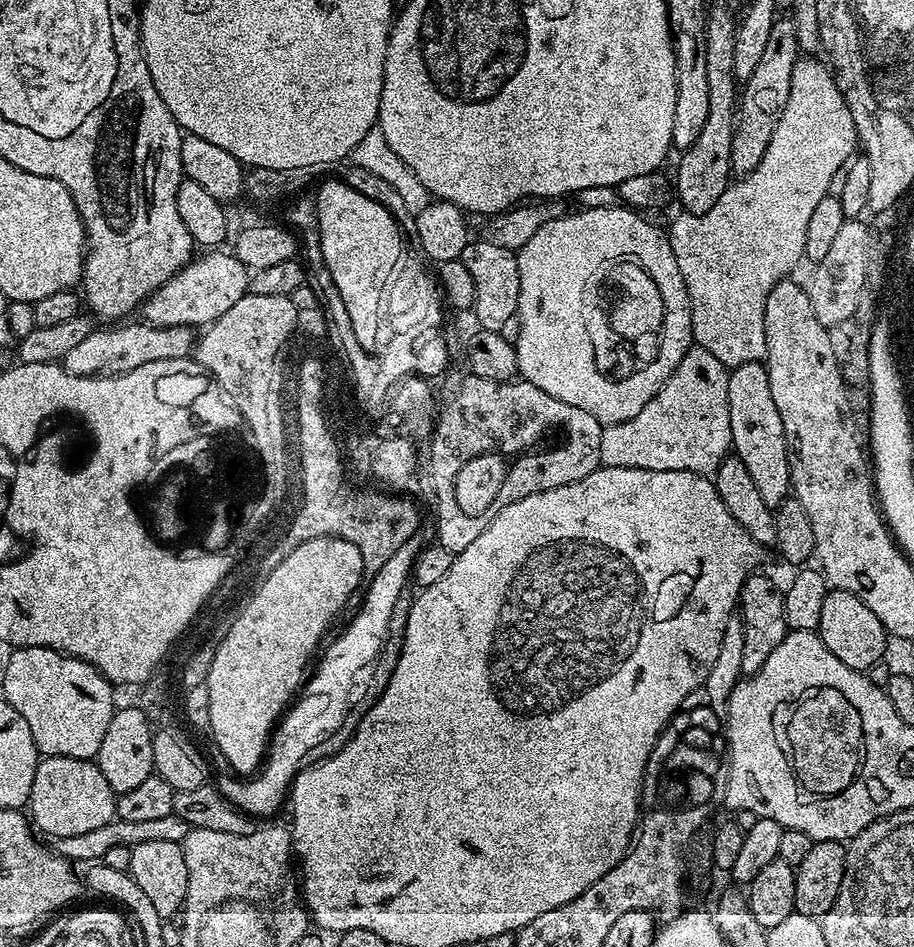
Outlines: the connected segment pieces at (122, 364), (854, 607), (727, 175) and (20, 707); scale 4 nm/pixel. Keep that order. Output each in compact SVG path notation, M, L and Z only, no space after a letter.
M124 322L119 326L104 326L101 332L99 329L86 334L83 342L77 342L65 354L62 361L64 369L70 374L78 374L79 376L98 376L101 374L118 376L122 372L138 370L138 366L146 366L146 362L182 360L193 351L193 329L182 326L154 326L143 322L128 323L132 322Z
M832 588L826 594L822 602L822 618L818 618L816 632L820 641L838 658L838 662L846 662L854 670L867 673L869 668L873 668L885 659L888 651L887 630L878 622L871 610L864 605L862 598L850 594L850 590L845 588Z
M716 4L707 9L704 25L704 49L706 50L706 78L708 80L709 99L708 117L702 125L702 131L690 147L679 153L674 176L674 196L680 199L680 208L690 214L706 214L718 198L728 188L733 179L732 143L736 129L736 109L738 107L738 81L734 74L734 42L738 23L734 14L724 4Z
M18 648L9 653L8 661L4 664L2 696L10 706L14 706L14 710L18 710L18 714L22 714L22 718L26 718L30 734L34 734L37 753L41 757L65 756L79 760L95 760L98 746L102 746L102 734L106 734L106 726L110 726L114 711L113 685L93 664L76 660L63 652L55 652L49 648Z

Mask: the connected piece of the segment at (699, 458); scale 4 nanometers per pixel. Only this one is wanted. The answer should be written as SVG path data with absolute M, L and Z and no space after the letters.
M693 346L678 362L674 374L666 378L662 390L646 402L642 411L630 418L630 422L607 425L602 434L601 465L605 468L641 468L642 470L686 470L701 474L715 473L716 467L729 455L732 447L730 434L730 394L728 393L728 373L730 369L710 350Z

